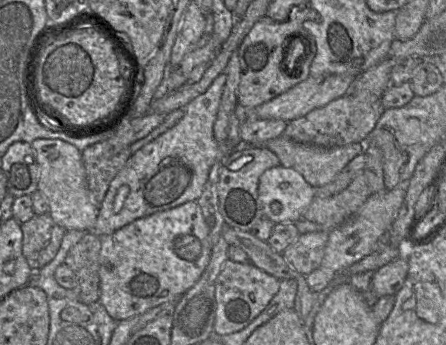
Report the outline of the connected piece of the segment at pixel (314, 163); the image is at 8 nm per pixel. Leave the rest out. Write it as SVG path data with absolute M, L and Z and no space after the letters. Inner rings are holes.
M283 135L269 140L265 144L250 145L270 149L278 156L280 165L295 169L314 188L330 183L352 159L365 152L364 143L351 143L340 147L323 148L311 144L299 143Z

